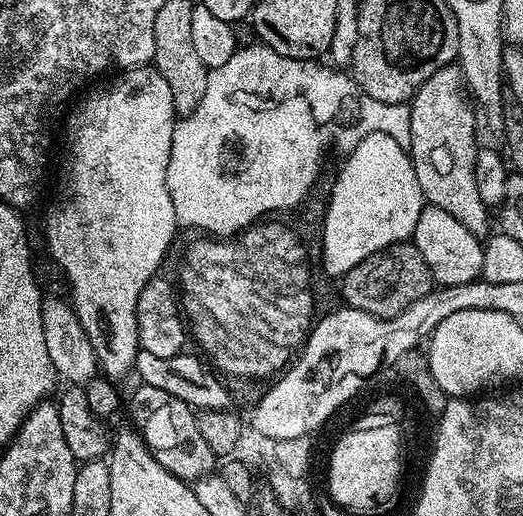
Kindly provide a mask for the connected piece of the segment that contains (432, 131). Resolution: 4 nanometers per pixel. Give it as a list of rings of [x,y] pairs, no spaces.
[[[452,64],[433,72],[433,76],[429,76],[429,80],[425,80],[422,88],[411,97],[409,103],[411,108],[409,153],[417,176],[417,184],[421,184],[424,199],[430,205],[449,212],[449,216],[457,216],[457,220],[461,220],[461,224],[465,224],[465,228],[469,228],[469,232],[473,232],[483,240],[492,233],[493,214],[485,204],[485,200],[481,200],[481,192],[477,192],[475,165],[480,147],[479,143],[475,141],[477,110],[472,99],[465,93],[464,86],[463,73],[460,72],[458,65]]]

